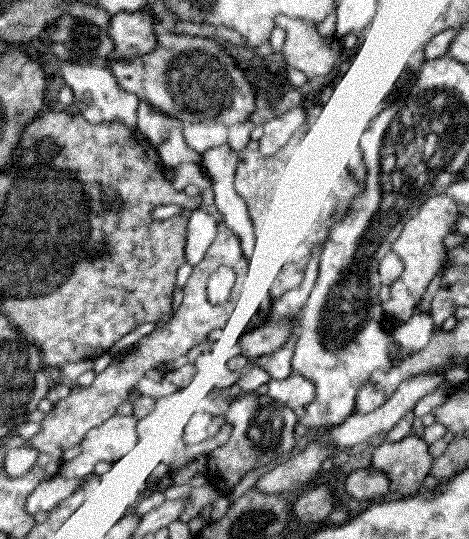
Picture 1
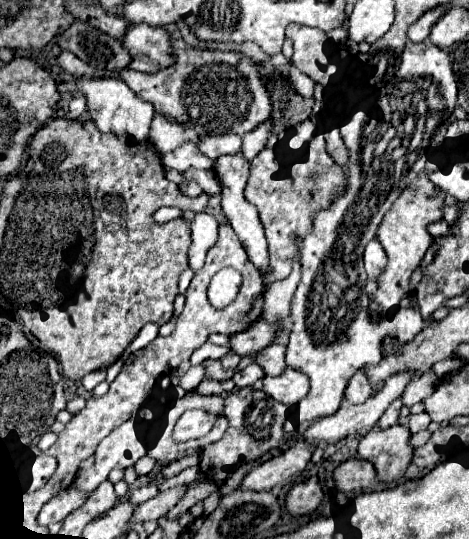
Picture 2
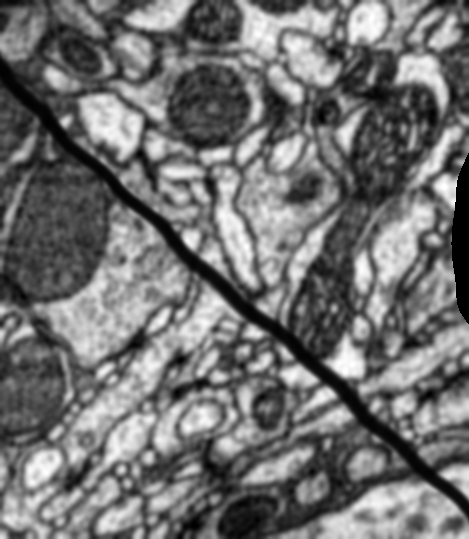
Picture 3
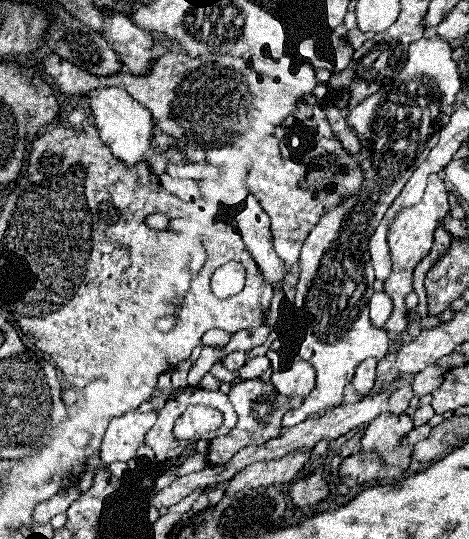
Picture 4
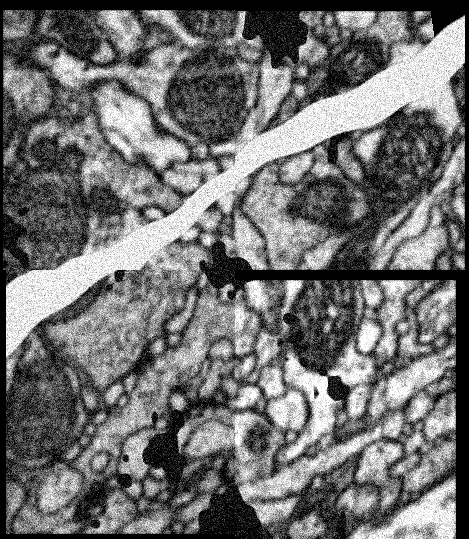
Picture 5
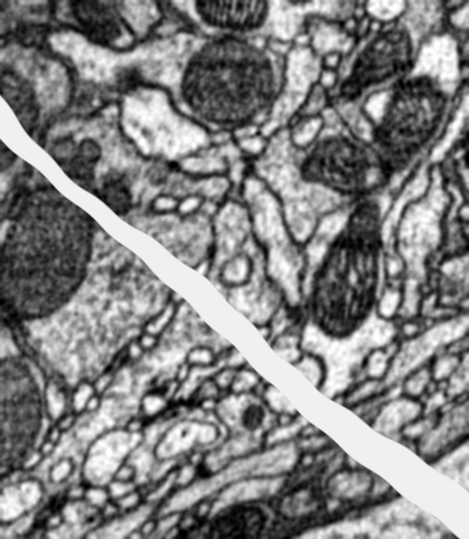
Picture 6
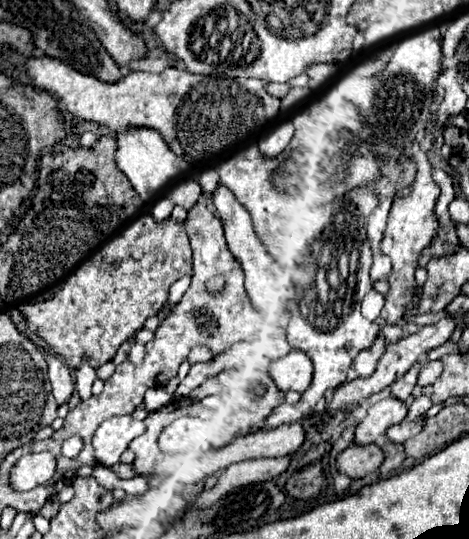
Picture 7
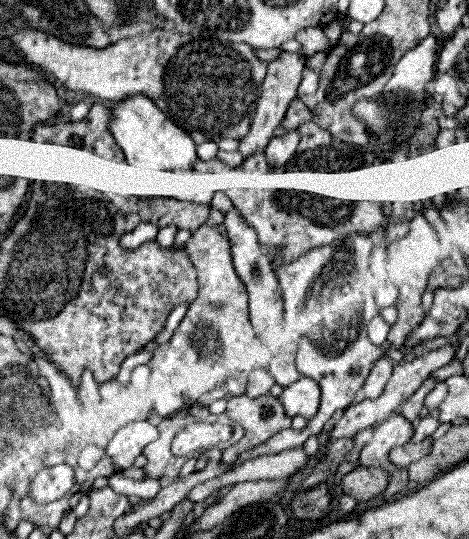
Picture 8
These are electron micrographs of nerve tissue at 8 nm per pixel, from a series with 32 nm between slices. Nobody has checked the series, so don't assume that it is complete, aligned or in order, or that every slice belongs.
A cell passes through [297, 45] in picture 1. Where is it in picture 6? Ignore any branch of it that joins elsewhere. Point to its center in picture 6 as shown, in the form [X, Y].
[327, 37]

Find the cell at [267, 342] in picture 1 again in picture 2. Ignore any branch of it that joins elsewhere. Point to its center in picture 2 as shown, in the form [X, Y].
[252, 341]

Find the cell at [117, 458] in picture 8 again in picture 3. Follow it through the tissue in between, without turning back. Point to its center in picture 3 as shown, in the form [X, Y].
[128, 438]

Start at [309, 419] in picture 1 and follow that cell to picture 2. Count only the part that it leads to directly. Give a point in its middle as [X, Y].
[331, 339]

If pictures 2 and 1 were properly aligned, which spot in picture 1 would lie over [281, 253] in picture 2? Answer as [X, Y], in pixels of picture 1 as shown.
[296, 263]

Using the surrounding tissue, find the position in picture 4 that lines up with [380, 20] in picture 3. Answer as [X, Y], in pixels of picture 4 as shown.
[390, 7]

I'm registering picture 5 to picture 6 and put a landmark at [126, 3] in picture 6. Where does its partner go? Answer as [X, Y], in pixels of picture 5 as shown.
[106, 16]

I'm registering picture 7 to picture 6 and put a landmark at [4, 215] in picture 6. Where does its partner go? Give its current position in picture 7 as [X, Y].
[9, 230]

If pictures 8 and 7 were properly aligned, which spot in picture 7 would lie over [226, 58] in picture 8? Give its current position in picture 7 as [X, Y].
[239, 97]

